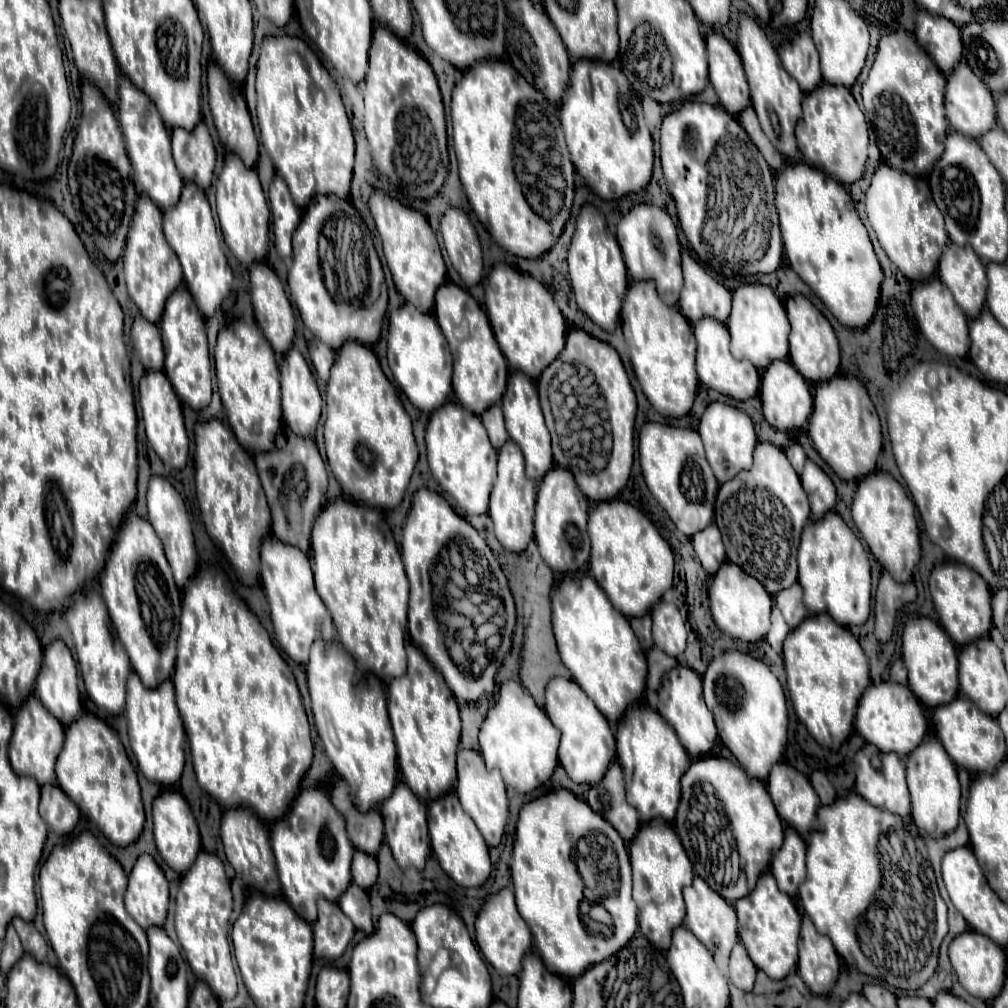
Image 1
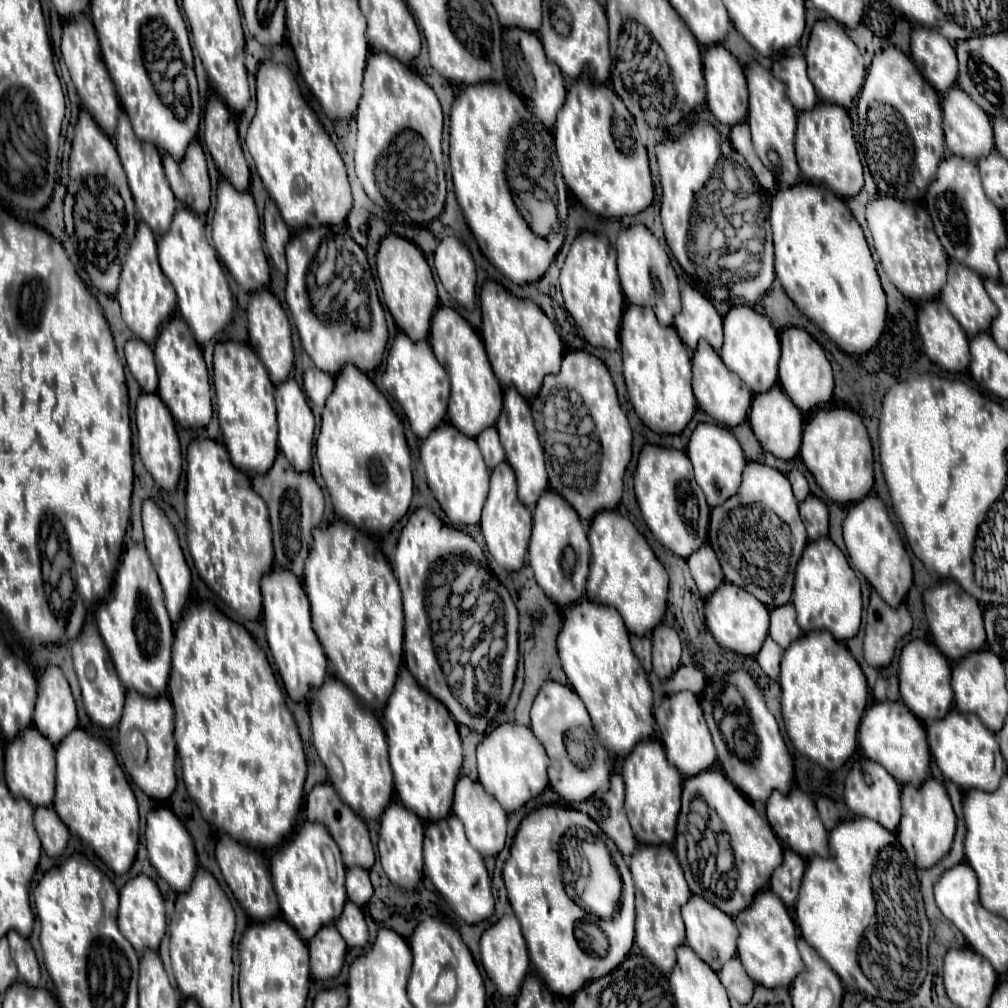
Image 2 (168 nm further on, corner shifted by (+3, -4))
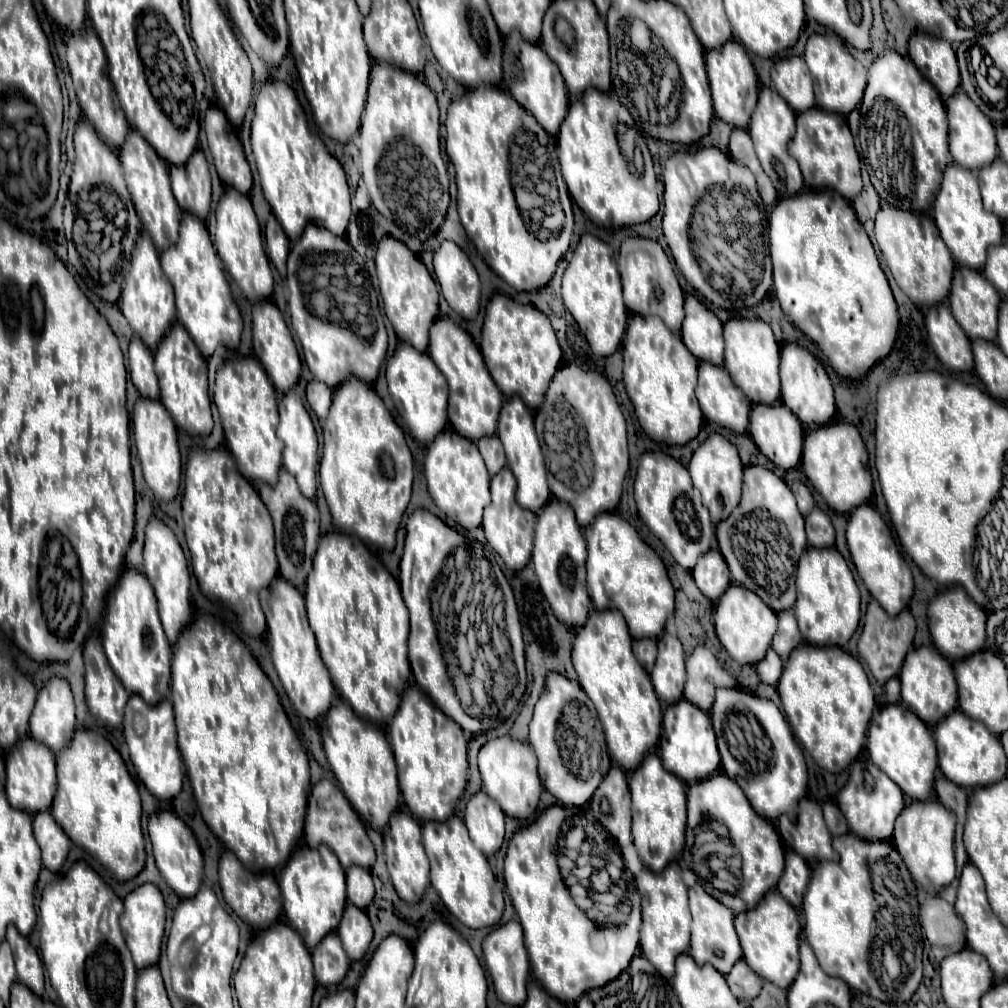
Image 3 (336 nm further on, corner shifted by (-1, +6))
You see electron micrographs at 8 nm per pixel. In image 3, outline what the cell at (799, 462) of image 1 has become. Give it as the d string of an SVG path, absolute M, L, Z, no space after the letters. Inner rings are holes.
M795 480L795 482L791 484L791 490L793 490L795 498L797 498L799 510L801 510L803 514L807 514L807 512L815 506L815 500L813 500L813 494L811 494L809 486L807 486L805 482L801 482L801 480Z

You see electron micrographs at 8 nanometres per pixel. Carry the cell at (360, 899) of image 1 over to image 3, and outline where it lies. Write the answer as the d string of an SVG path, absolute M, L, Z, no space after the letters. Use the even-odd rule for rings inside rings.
M347 904L337 934L343 942L349 960L361 960L371 944L373 928L367 914L361 908L357 908L355 904Z

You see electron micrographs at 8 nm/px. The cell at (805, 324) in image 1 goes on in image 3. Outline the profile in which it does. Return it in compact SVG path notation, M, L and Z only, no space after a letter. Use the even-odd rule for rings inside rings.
M787 342L781 348L781 402L807 424L827 424L835 416L835 392L825 366L799 342Z

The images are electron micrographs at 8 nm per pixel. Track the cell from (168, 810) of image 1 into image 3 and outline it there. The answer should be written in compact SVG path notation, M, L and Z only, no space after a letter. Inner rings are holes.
M163 810L155 812L149 816L149 840L153 844L153 856L157 862L157 868L165 882L173 888L173 892L179 898L189 898L195 896L199 886L201 886L201 876L203 876L203 856L199 850L199 844L191 832L191 828L173 812Z

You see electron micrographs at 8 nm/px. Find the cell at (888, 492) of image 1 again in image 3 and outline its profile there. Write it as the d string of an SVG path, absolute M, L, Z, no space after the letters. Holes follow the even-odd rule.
M861 504L849 514L847 544L859 576L863 578L871 596L879 600L879 604L889 612L889 616L895 616L903 608L907 608L913 596L913 574L891 534L889 524L883 520L883 516L875 506Z

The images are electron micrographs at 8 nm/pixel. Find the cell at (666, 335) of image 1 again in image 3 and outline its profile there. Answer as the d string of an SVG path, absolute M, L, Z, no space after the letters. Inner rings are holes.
M631 316L623 338L623 382L645 434L665 444L687 444L701 426L701 408L695 398L697 358L685 348L679 334L669 332L657 316Z

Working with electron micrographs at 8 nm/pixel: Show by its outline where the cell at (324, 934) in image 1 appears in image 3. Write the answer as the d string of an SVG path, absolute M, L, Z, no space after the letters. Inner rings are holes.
M329 932L329 936L325 936L325 940L317 944L317 948L313 948L311 956L315 964L315 978L323 986L339 984L351 964L345 956L345 950L341 948L337 932Z

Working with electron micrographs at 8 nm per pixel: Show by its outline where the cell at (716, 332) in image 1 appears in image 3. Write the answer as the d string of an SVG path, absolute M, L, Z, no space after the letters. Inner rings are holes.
M699 364L699 388L695 390L699 406L703 410L703 416L709 422L715 422L723 428L735 430L739 434L747 432L749 426L749 412L751 412L751 404L749 400L745 400L745 394L741 392L741 388L737 388L737 384L733 384L733 380L729 380L729 372L725 372L725 366L715 366L715 364Z

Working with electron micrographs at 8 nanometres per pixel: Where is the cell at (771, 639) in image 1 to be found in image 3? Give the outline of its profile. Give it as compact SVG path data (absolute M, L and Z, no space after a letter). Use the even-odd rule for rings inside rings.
M773 648L767 650L765 658L759 660L755 664L757 672L759 672L759 678L767 684L777 684L777 680L781 678L781 672L783 672L783 660L781 656L777 656L777 652L773 652Z

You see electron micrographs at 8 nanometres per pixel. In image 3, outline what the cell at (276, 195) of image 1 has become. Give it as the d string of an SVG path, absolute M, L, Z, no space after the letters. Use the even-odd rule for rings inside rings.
M271 214L265 226L265 244L267 254L281 276L287 276L287 256L289 256L289 238L285 236L281 224L277 224L277 218Z

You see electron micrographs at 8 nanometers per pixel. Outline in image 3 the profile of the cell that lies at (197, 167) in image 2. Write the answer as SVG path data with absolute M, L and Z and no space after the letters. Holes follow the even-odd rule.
M195 150L191 160L183 166L171 164L171 186L181 210L205 220L211 208L211 174L205 154Z

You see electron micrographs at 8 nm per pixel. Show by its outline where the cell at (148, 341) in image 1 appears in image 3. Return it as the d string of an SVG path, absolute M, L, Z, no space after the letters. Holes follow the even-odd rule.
M133 338L129 344L129 376L141 396L151 400L157 398L157 374L153 372L153 354L149 348L145 348L145 344L141 344L141 338Z

